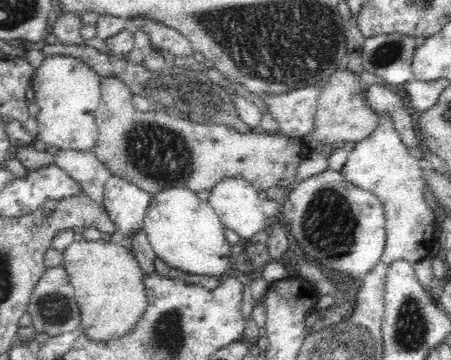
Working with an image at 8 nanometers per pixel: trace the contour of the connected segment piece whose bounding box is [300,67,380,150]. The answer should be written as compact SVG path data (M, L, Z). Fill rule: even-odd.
M348 67L338 69L322 87L317 98L317 110L314 118L314 130L300 138L310 150L316 150L320 144L340 145L345 142L356 142L370 136L378 128L379 117L374 109L366 103L364 95L366 85L358 73Z

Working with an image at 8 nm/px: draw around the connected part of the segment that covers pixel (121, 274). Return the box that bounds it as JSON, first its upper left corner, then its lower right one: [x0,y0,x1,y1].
[61,238,148,342]

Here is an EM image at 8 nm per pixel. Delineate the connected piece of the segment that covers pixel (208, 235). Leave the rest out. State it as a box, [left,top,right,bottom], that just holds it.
[142,187,232,277]

